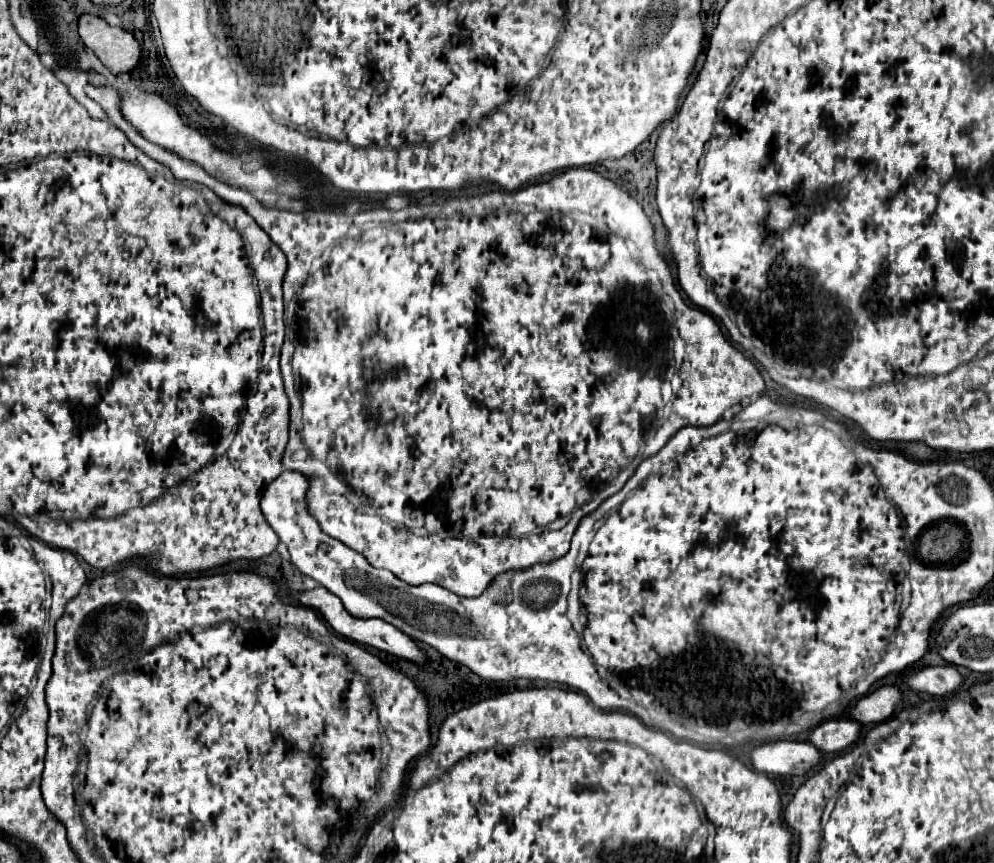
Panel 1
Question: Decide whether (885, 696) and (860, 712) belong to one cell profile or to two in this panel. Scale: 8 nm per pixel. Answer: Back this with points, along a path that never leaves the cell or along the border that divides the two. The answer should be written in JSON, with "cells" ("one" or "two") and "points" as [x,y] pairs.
{"cells":"one","points":[[872,701]]}

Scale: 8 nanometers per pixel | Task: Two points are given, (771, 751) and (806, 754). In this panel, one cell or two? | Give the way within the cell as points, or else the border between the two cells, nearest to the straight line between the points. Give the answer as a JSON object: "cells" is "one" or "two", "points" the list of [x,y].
{"cells":"one","points":[[788,755]]}

